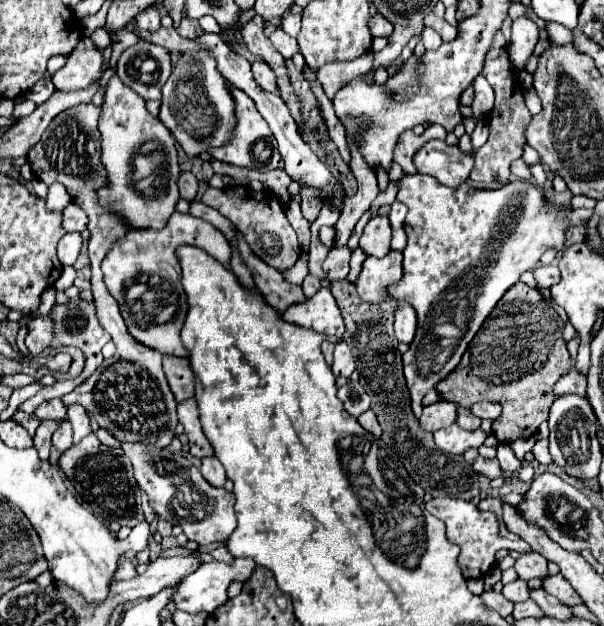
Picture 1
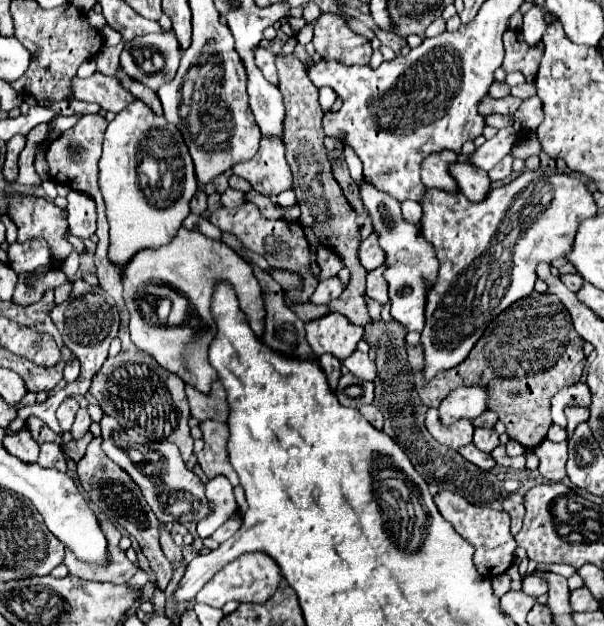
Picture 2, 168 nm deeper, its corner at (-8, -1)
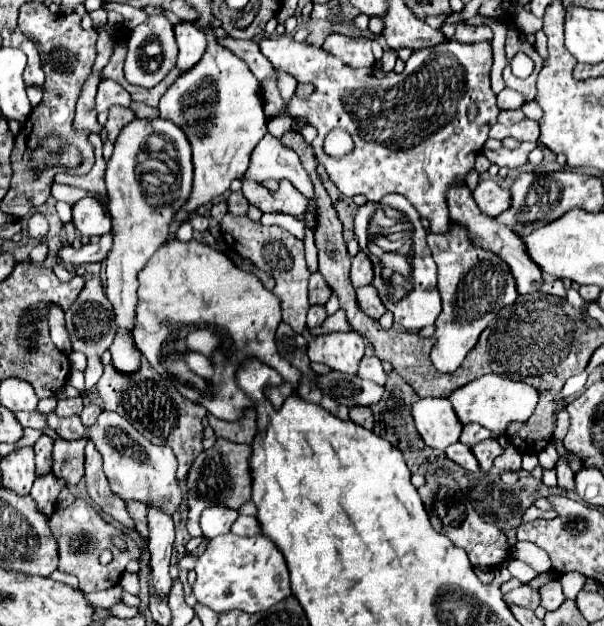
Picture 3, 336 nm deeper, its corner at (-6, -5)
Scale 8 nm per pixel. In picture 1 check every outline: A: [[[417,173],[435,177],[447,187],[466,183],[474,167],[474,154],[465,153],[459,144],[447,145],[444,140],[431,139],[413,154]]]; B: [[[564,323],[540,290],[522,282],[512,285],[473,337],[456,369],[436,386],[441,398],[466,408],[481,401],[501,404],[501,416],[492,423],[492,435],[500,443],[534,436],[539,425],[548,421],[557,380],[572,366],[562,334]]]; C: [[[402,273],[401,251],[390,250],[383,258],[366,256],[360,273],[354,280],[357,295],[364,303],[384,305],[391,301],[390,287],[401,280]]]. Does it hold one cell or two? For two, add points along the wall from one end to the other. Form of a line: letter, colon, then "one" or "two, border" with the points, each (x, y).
A: one
B: one
C: one

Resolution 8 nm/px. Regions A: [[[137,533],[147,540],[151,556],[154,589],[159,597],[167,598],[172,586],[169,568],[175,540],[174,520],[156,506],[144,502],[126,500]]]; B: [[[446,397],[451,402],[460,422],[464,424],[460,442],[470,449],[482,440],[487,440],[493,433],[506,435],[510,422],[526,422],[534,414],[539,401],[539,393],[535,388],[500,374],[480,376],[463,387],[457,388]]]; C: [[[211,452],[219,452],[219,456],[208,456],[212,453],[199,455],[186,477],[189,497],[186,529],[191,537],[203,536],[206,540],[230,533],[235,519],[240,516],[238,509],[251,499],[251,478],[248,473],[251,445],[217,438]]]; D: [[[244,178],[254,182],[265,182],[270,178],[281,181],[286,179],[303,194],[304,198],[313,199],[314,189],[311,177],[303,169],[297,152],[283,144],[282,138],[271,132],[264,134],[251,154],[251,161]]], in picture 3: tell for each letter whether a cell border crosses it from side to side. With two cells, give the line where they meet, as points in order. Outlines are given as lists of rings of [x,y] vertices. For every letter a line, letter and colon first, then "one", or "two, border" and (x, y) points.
A: two, border (148, 506), (147, 527), (149, 532), (147, 539)
B: two, border (464, 425), (475, 422), (493, 432)
C: two, border (237, 510), (227, 505), (209, 505), (199, 515), (198, 519), (202, 535)
D: one

